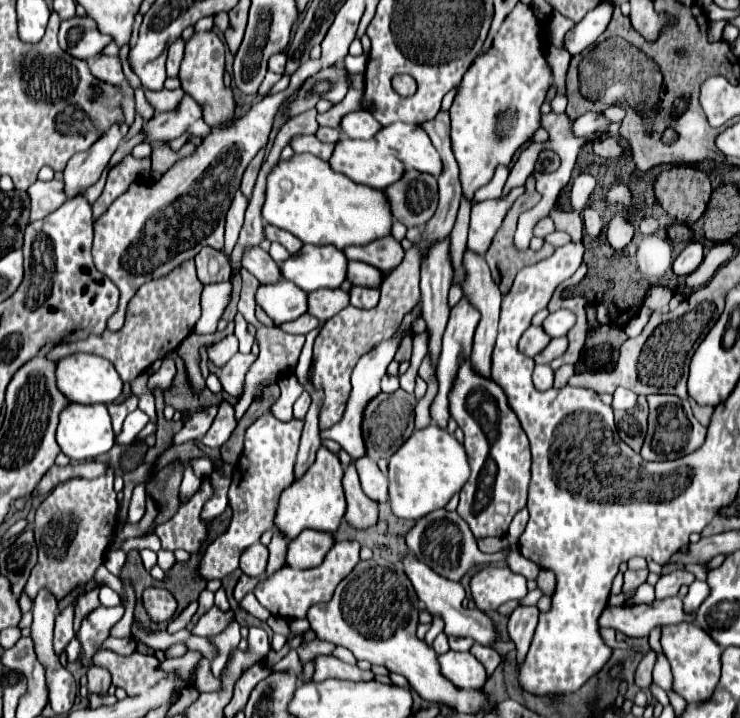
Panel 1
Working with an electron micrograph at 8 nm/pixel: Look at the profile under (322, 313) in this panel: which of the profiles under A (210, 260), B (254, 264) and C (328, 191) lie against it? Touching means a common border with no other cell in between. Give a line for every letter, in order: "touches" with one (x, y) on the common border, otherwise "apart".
A: apart
B: apart
C: apart

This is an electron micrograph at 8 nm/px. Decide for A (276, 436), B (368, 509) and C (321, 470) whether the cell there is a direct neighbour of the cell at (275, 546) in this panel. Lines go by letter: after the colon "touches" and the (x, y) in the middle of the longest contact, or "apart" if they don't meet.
A: touches (267, 562)
B: apart
C: touches (282, 533)

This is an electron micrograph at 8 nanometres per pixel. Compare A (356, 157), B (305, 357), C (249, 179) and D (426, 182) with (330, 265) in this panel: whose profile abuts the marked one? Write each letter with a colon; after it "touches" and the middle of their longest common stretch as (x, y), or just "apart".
A: apart
B: apart
C: apart
D: apart

